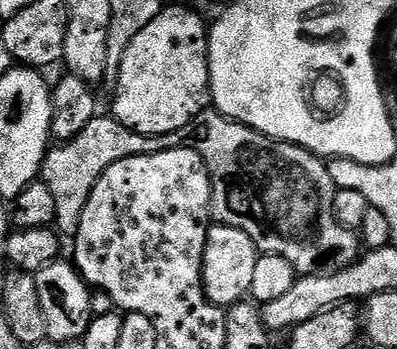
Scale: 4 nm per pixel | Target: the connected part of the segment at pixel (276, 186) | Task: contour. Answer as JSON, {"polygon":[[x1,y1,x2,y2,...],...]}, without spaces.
{"polygon":[[212,107,199,113,186,127,161,137,132,133,130,127,118,123,115,117,98,115,90,123,86,123,86,127,82,127,82,131,74,135,74,139,53,144,44,156,40,177,54,194,55,228,65,238,75,238,80,226,80,216,90,199,90,191,94,191,98,179,111,165,127,157,139,157,142,153,161,153,167,149,192,149,203,159,212,184,211,216,219,224,246,231,246,235,254,239,261,254,273,253,286,259,300,275,337,273,339,269,355,265,360,260,362,242,359,232,347,229,334,215,334,195,337,187,330,179,327,164,309,149,262,135,242,123,231,121,229,117,216,112]]}

